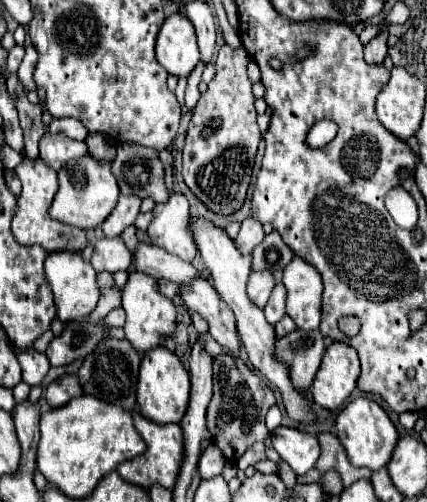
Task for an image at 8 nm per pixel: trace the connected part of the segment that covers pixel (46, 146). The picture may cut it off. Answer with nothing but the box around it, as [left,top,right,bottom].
[40,132,88,170]

